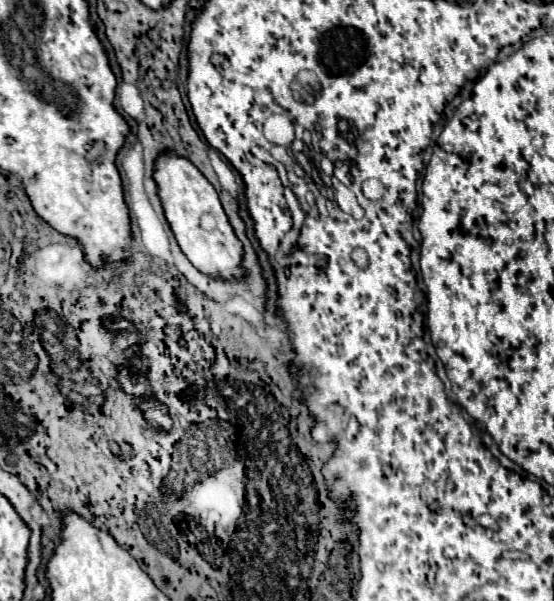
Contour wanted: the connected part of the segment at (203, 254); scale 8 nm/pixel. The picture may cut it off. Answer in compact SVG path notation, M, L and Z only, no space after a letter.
M163 150L155 158L153 180L157 184L157 194L161 198L165 218L189 262L211 276L239 276L243 246L233 234L233 228L221 208L219 196L207 178L187 158Z

